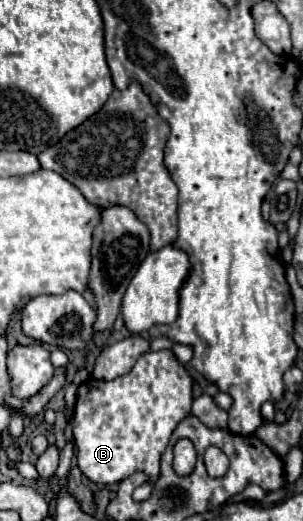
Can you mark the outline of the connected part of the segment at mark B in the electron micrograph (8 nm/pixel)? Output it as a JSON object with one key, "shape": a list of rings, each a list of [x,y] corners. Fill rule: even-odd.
{"shape":[[[170,350],[142,354],[132,372],[116,380],[82,382],[72,424],[78,468],[94,484],[114,484],[138,470],[146,472],[150,482],[137,487],[132,498],[135,502],[147,500],[160,474],[160,456],[170,434],[190,414],[190,406],[192,378]]]}

